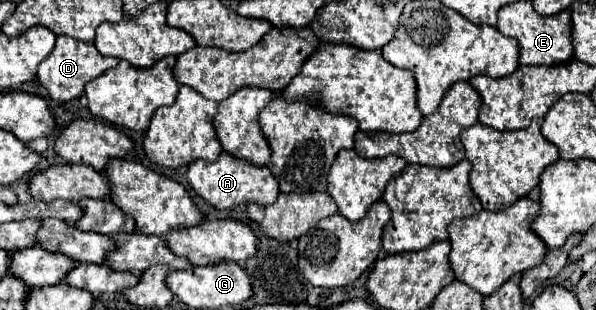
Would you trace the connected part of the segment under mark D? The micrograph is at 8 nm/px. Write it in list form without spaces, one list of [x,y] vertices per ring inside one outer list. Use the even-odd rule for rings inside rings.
[[[57,36],[53,52],[37,68],[37,78],[49,90],[49,96],[53,100],[69,102],[69,100],[79,98],[83,94],[83,88],[85,88],[85,84],[89,80],[97,78],[99,74],[103,74],[105,70],[109,70],[109,68],[113,68],[117,64],[119,64],[117,58],[99,54],[99,50],[95,50],[93,44],[79,42],[79,40],[71,38],[71,36]]]

